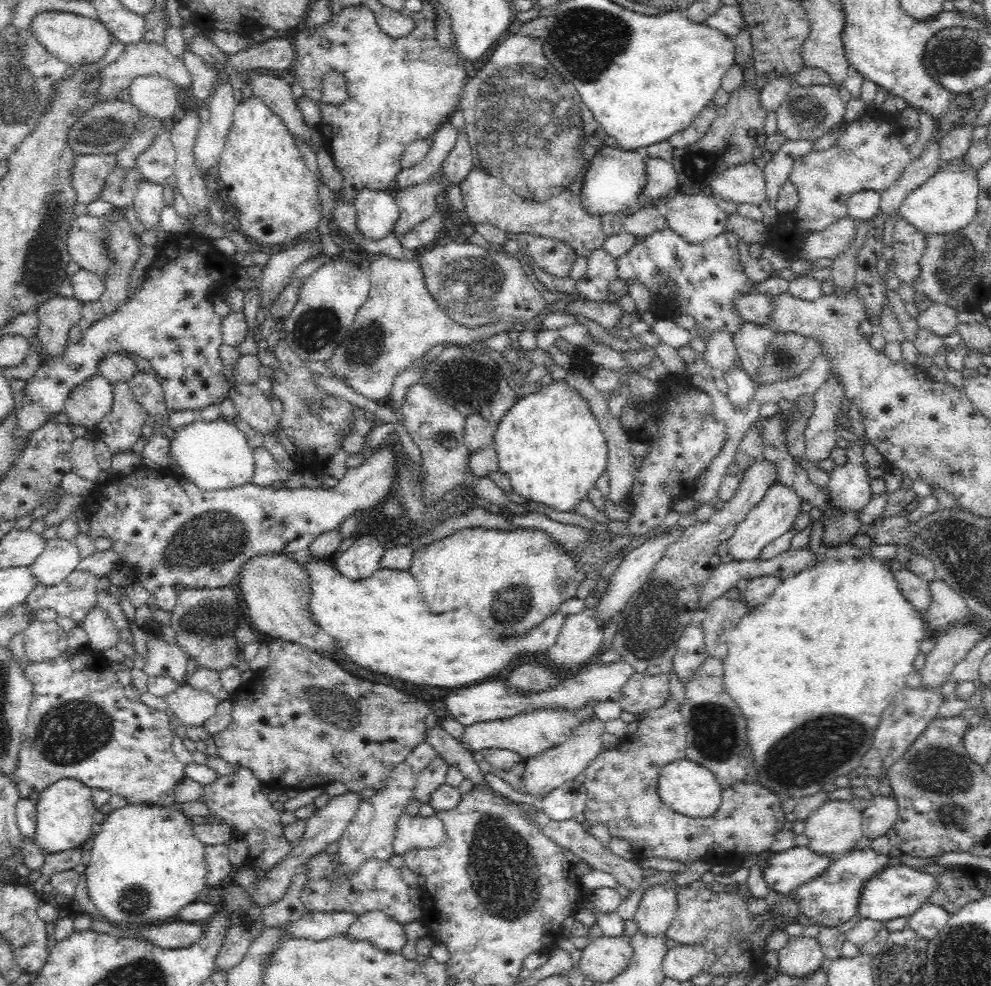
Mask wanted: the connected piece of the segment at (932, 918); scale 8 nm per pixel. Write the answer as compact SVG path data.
M926 903L906 920L908 927L916 931L922 938L930 941L947 926L950 917L951 914L944 907Z

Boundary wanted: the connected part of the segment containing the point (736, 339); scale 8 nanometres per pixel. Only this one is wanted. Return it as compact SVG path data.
M743 322L738 334L733 336L733 342L737 349L737 358L742 368L752 377L757 384L757 374L761 367L764 351L770 346L772 338L778 338L769 326Z

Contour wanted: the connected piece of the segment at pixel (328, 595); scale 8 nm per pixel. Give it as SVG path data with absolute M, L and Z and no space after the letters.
M309 548L298 550L290 557L308 573L310 589L312 589L308 607L310 607L310 613L316 625L340 644L344 650L343 654L346 654L358 666L368 668L376 674L396 678L404 683L413 682L453 690L477 685L476 682L494 678L494 674L506 673L519 661L545 654L556 642L567 617L558 611L545 618L539 625L532 627L532 630L525 635L508 638L508 640L504 638L502 642L502 638L494 638L494 634L490 634L488 628L484 628L480 620L476 620L476 616L472 616L466 610L454 610L454 612L432 616L422 596L422 591L409 570L379 568L372 576L364 580L350 580L336 570L331 559L312 558Z

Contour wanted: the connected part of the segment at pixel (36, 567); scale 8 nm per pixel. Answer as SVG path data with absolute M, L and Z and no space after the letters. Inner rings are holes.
M55 537L47 540L44 552L29 567L36 582L49 587L68 579L76 572L80 560L80 553L73 539Z

